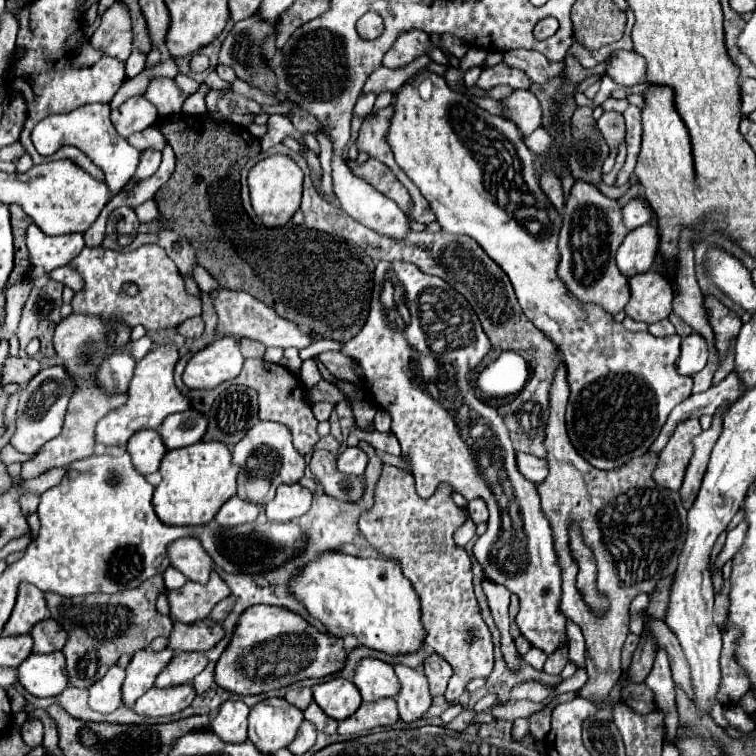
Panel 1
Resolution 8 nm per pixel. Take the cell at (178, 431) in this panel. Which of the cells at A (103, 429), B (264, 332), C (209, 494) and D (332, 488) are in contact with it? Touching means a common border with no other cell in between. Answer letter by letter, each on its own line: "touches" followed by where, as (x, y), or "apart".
A: touches (171, 414)
B: apart
C: touches (185, 446)
D: apart

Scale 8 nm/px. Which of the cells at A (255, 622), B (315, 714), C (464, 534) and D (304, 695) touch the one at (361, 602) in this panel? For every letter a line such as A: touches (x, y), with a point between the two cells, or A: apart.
A: touches (333, 634)
B: apart
C: apart
D: apart

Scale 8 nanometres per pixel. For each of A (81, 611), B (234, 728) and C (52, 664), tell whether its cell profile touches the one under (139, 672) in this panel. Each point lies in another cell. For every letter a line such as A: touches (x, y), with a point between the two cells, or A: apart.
A: touches (139, 650)
B: apart
C: apart

